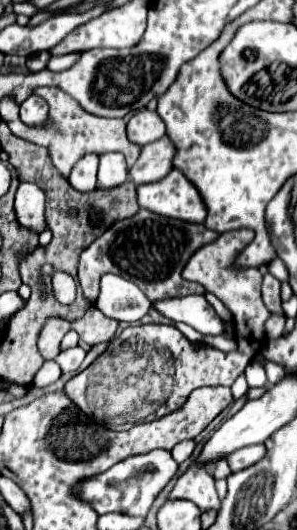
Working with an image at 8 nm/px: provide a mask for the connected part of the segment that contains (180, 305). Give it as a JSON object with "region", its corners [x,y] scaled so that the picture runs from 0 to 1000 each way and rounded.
{"region":[[[613,558],[613,562],[545,562],[512,570],[512,577],[559,600],[620,608],[680,630],[781,630],[781,611],[754,611],[721,581],[694,570],[687,558]]]}

